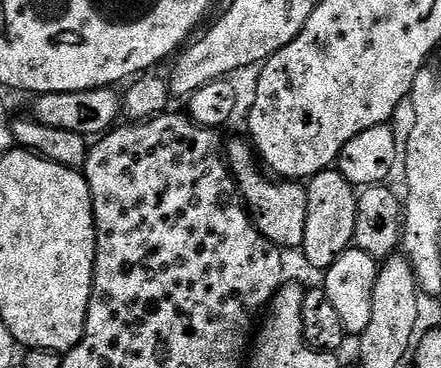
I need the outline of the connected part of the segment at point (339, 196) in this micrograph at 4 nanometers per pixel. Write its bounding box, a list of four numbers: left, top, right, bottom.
[301,170,357,270]

